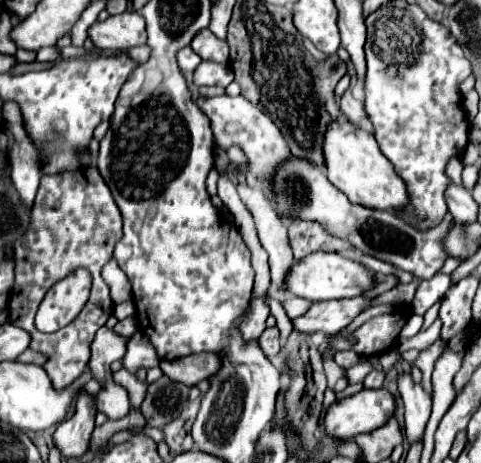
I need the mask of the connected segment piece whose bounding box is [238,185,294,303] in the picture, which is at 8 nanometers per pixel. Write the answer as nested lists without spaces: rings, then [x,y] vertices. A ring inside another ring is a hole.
[[[238,185],[238,193],[250,213],[254,215],[256,227],[258,227],[258,237],[266,253],[270,255],[270,287],[268,287],[268,297],[284,303],[290,293],[284,289],[284,277],[288,277],[288,269],[294,265],[292,249],[288,245],[288,235],[286,235],[286,225],[276,217],[274,207],[268,203],[264,193],[256,195],[254,189]]]

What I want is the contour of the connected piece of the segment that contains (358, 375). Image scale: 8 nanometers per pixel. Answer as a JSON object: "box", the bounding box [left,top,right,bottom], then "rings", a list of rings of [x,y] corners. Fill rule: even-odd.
{"box":[346,363,368,383],"rings":[[[358,363],[358,365],[354,365],[354,367],[350,367],[350,369],[346,369],[346,379],[348,379],[348,383],[360,383],[360,381],[364,381],[364,377],[368,375],[368,365],[362,365],[362,363]]]}

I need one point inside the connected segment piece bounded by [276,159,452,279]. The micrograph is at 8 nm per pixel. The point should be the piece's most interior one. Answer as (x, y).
(302, 190)

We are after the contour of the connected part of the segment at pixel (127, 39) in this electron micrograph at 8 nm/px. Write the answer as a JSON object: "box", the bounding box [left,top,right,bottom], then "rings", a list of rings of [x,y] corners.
{"box":[88,11,144,49],"rings":[[[124,11],[120,15],[108,17],[106,21],[96,21],[88,29],[88,37],[98,49],[130,49],[144,45],[144,17],[136,11]]]}

